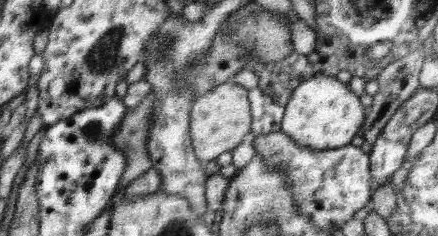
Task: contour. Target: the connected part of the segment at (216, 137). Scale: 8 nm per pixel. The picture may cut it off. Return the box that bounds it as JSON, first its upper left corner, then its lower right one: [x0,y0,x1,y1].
[189,81,252,165]

